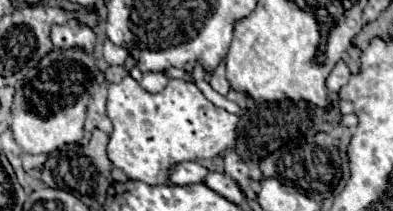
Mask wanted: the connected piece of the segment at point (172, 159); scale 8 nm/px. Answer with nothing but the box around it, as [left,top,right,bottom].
[106,75,238,185]

